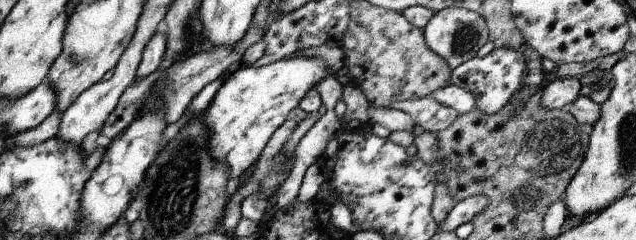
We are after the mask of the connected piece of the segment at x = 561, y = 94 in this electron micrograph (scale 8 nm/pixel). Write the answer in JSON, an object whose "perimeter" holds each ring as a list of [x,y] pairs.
{"perimeter":[[[553,77],[544,84],[540,103],[546,109],[563,109],[564,105],[572,103],[580,96],[581,87],[578,78]]]}

